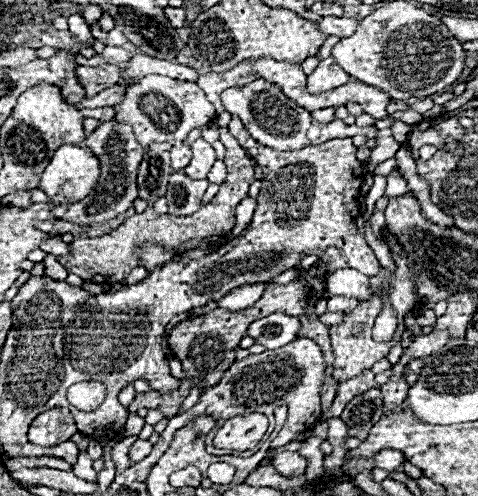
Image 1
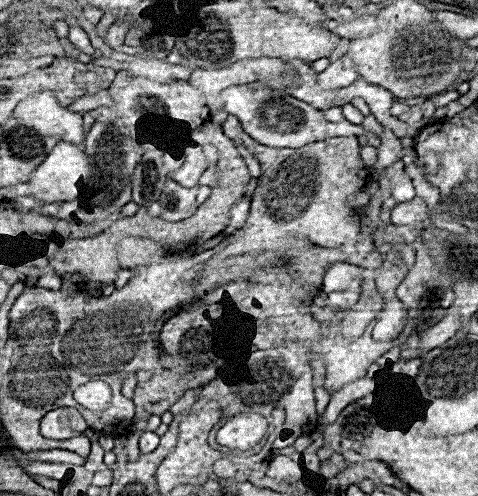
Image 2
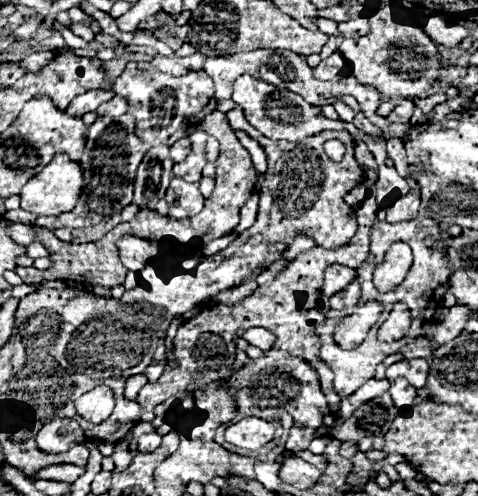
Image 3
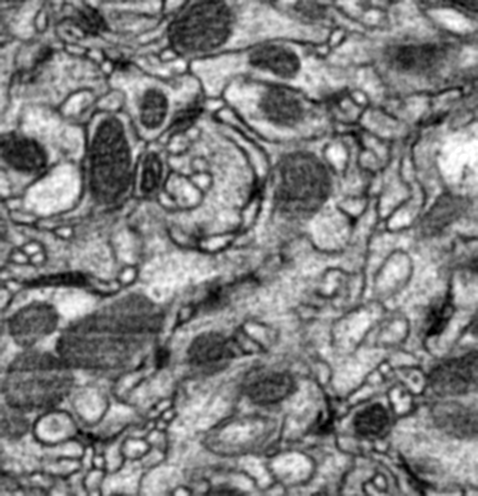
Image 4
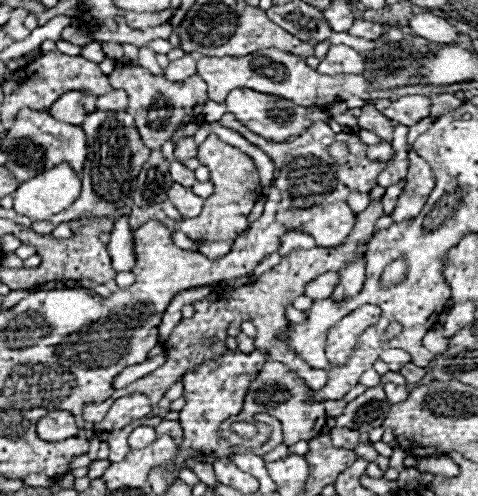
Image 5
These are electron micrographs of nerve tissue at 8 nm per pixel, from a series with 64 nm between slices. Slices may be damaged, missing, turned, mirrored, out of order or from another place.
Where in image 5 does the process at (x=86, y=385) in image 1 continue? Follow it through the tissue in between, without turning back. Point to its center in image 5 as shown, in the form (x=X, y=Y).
(x=199, y=341)

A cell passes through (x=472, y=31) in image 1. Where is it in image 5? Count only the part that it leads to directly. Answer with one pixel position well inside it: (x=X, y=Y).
(x=435, y=30)

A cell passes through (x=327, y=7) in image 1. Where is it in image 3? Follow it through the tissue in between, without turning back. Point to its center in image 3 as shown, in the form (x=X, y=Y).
(x=336, y=14)

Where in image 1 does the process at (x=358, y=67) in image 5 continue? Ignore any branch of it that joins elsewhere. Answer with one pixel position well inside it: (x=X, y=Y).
(x=327, y=77)

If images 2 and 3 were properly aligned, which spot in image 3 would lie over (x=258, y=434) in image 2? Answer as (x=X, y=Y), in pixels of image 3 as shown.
(x=270, y=435)

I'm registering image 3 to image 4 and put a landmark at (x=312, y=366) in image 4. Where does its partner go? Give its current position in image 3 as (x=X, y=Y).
(x=312, y=371)

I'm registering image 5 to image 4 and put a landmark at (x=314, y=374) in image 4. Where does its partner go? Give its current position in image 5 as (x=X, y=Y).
(x=309, y=380)

